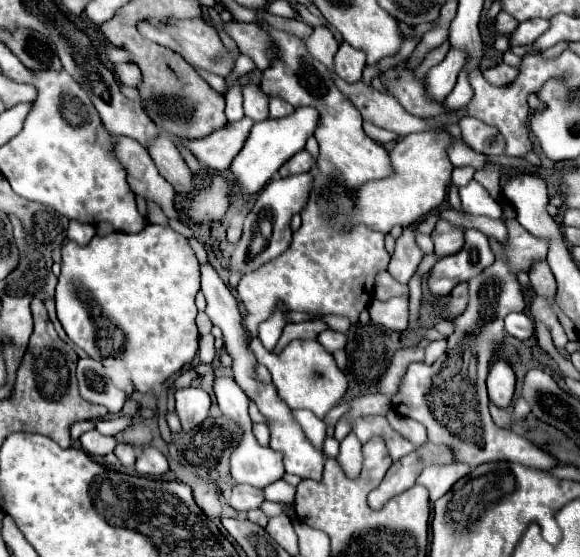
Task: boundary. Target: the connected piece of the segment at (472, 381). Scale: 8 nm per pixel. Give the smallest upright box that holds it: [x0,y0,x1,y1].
[391,219,559,471]

